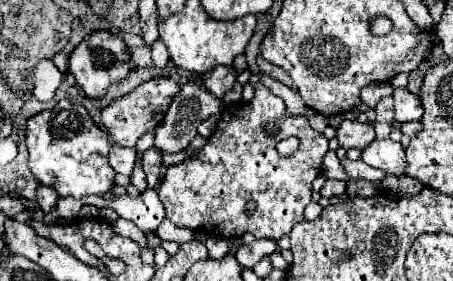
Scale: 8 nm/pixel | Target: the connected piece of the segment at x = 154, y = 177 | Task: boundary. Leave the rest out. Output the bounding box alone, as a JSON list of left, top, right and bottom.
[142,147,162,189]

